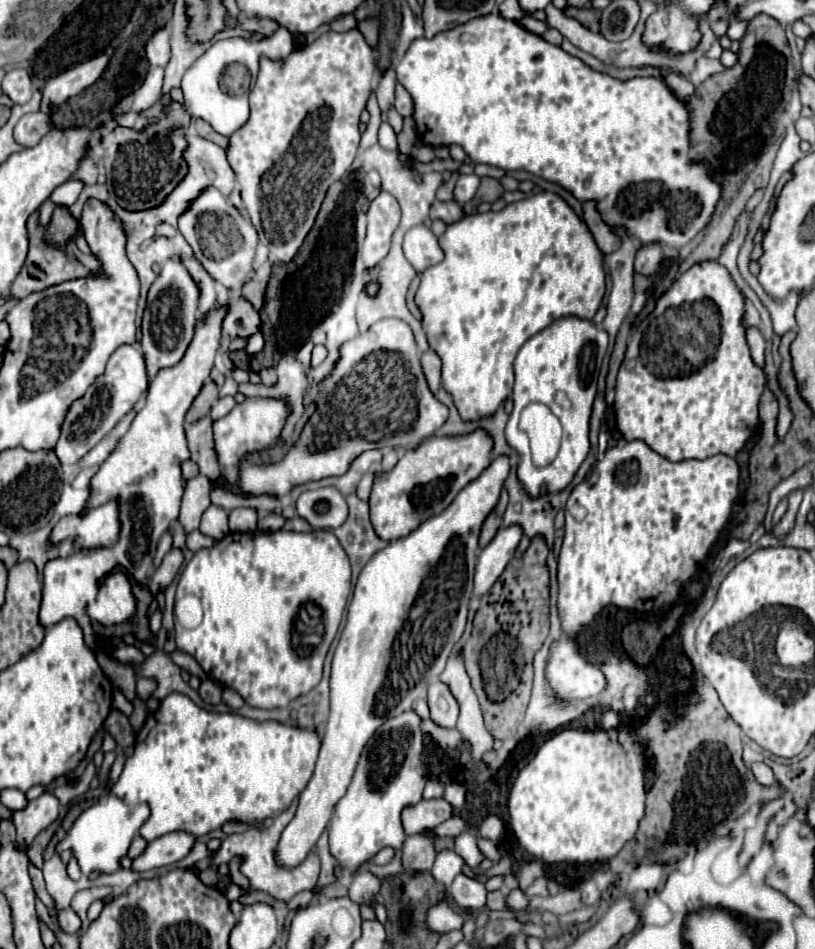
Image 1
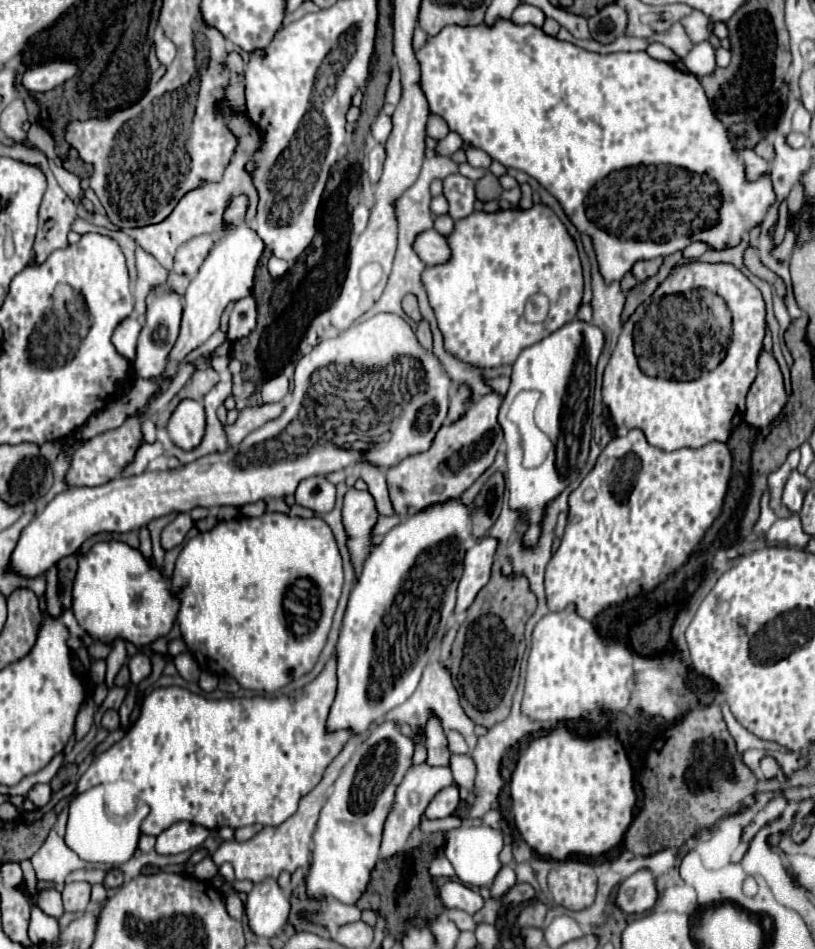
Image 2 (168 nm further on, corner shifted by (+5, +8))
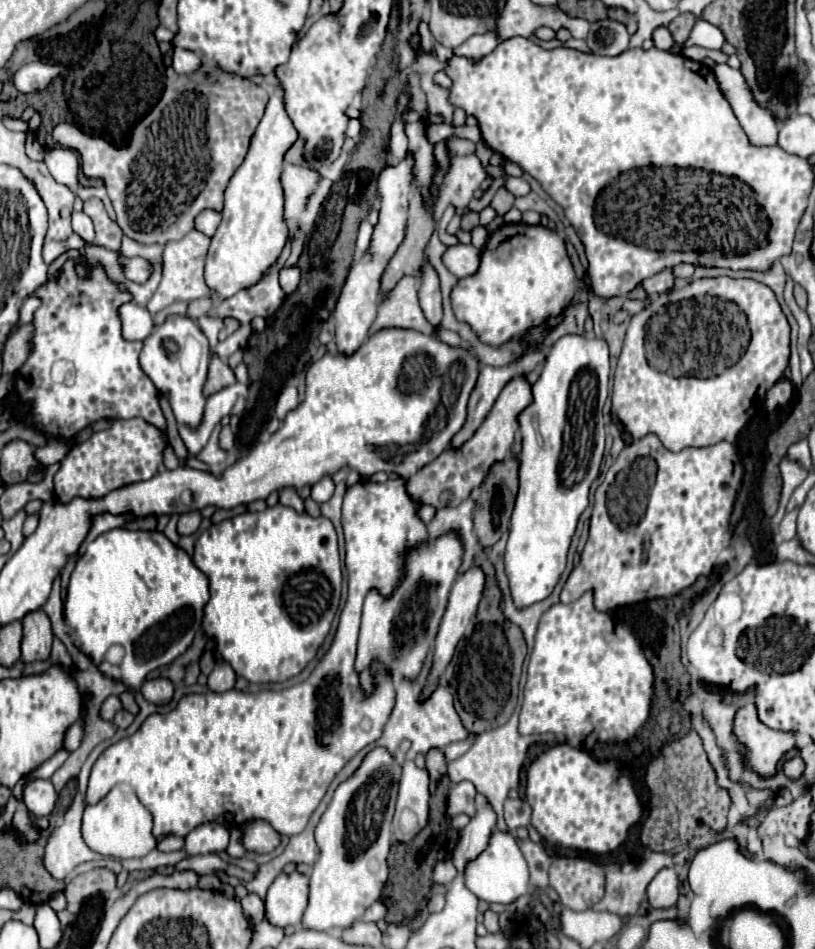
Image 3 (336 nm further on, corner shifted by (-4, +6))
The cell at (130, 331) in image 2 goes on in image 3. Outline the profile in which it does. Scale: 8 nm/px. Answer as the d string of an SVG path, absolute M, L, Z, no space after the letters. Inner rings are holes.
M124 302L118 310L122 322L122 334L126 340L144 340L152 332L152 316L146 308L138 306L136 302Z

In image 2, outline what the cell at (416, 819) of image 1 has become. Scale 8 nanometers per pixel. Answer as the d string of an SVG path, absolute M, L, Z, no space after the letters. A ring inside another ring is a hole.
M449 786L443 788L441 792L435 794L435 798L431 800L431 804L425 810L425 818L445 818L451 816L453 810L459 804L459 790L457 786Z

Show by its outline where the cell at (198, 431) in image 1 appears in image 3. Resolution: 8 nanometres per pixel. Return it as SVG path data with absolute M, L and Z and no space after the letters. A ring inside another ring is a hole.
M170 316L162 326L156 326L152 334L144 340L144 348L140 354L140 366L144 374L148 374L158 392L168 398L168 404L174 410L178 424L186 424L192 428L202 422L206 404L202 386L208 376L208 364L210 364L208 340L198 328L196 320L186 316Z

